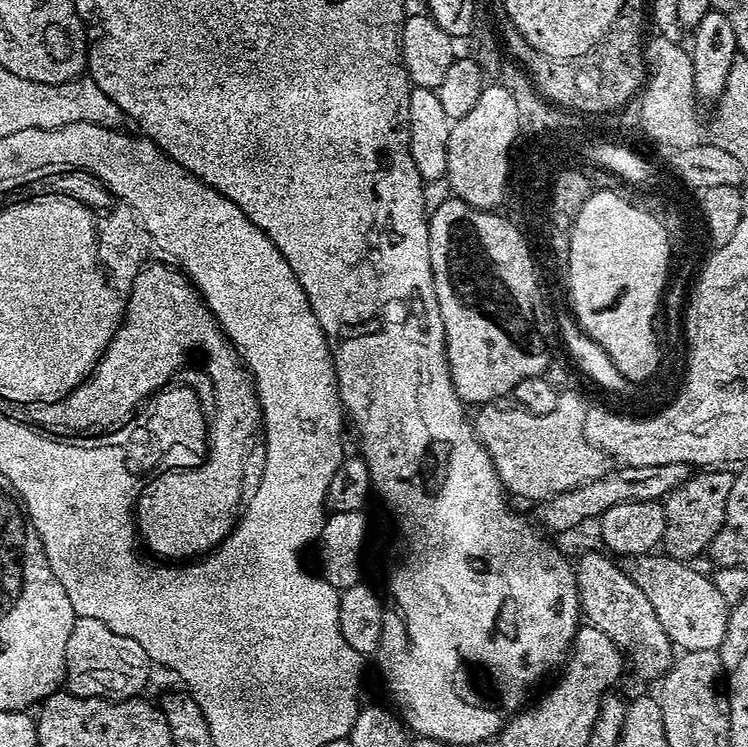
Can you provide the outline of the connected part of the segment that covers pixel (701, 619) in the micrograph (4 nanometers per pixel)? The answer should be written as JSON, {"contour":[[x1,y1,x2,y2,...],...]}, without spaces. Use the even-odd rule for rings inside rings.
{"contour":[[655,552,633,557,627,563,626,571,652,604,658,622,677,649,685,652,718,650,726,634,731,605,713,586,707,573,704,575,692,567,685,561]]}

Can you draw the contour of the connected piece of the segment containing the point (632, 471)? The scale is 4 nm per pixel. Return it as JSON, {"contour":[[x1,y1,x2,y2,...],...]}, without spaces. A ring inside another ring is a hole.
{"contour":[[670,462,666,466,638,466,637,468,620,466,594,482,586,482,574,490,566,490,562,494,551,496,550,499,543,501,541,508,544,509,540,512,540,520,554,534,561,534,577,526,583,519,601,516,615,504,663,501,664,497,670,495,676,487,686,483,689,477,689,465,678,462]]}

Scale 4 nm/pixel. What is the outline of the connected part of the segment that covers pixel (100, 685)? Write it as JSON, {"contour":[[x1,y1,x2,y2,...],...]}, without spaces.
{"contour":[[79,618,74,630,70,630,70,639,66,641,66,658,64,659,64,678,67,691,82,698,98,698,99,700,127,700,141,695,140,692,148,684,148,668,150,661,146,650,134,642,134,638,126,638,126,634,114,634,106,622,98,622,98,618]]}

